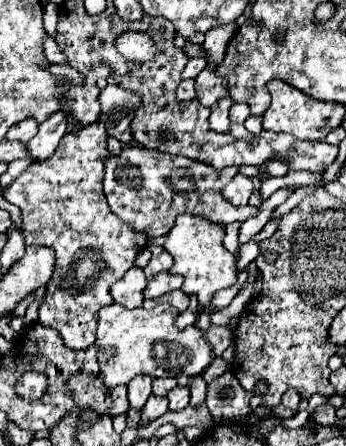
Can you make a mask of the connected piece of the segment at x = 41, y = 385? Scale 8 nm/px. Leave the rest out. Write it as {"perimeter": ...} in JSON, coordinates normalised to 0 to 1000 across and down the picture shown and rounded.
{"perimeter":[[[75,832],[46,859],[46,886],[75,899],[110,899],[139,868],[139,845],[110,832]]]}

